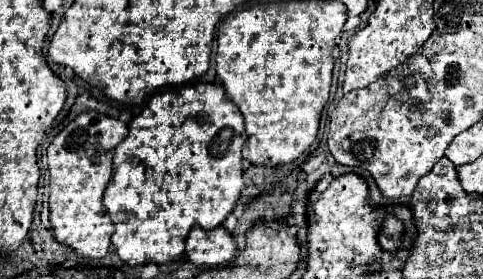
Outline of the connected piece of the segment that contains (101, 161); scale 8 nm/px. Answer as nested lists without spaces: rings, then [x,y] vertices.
[[[83,112],[75,120],[71,120],[49,144],[47,156],[49,156],[49,210],[51,210],[51,230],[55,234],[55,240],[71,246],[77,254],[89,256],[89,258],[101,258],[109,252],[111,244],[111,234],[115,232],[115,226],[103,210],[103,192],[109,184],[109,178],[113,174],[113,152],[115,146],[127,136],[127,124],[121,120],[115,120],[111,116],[99,114],[99,112]]]

